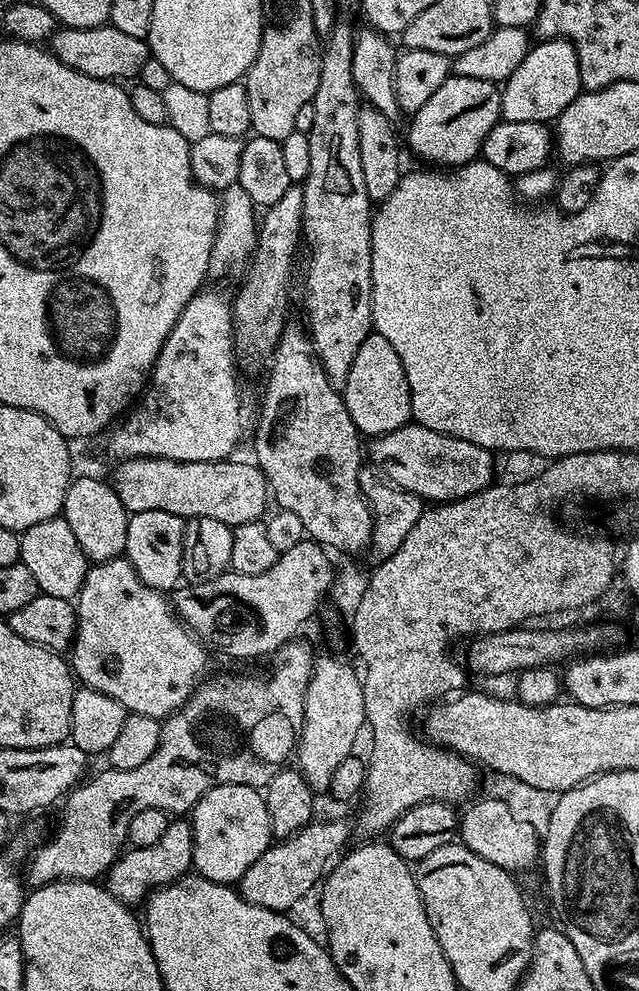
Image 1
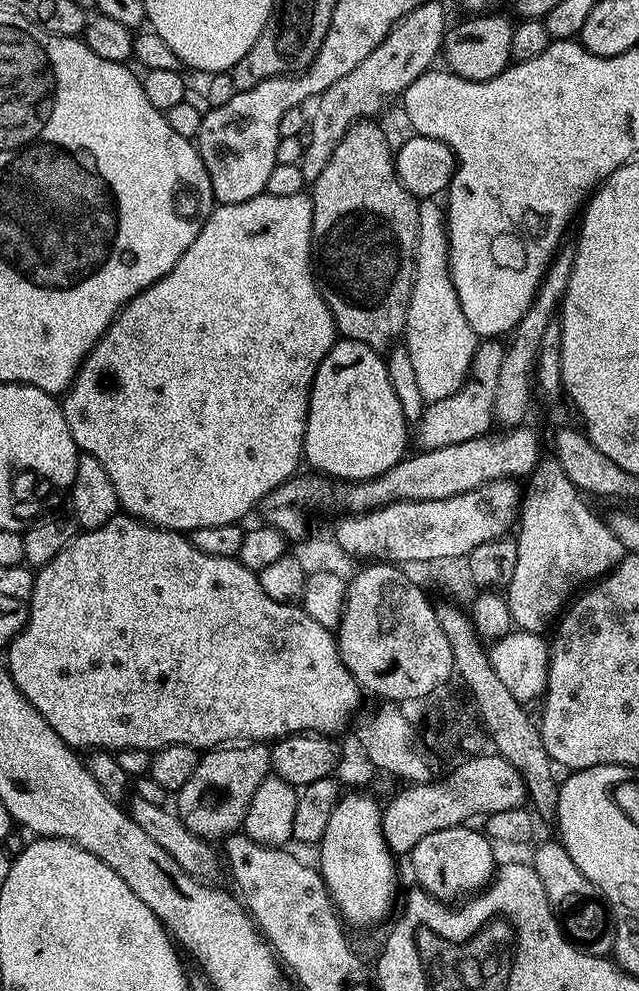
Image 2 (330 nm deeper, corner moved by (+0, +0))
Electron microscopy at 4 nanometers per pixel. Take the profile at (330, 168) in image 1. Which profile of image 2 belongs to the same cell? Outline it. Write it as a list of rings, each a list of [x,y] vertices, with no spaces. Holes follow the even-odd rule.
[[[301,194],[291,196],[290,198],[278,198],[277,196],[255,196],[250,198],[250,202],[234,202],[233,204],[219,204],[213,207],[208,215],[208,221],[202,226],[198,238],[190,242],[190,250],[178,258],[174,270],[166,274],[158,282],[154,282],[146,290],[139,292],[134,299],[129,300],[112,319],[111,326],[100,335],[100,341],[88,351],[88,357],[80,363],[80,368],[76,371],[76,378],[72,381],[71,388],[62,396],[62,407],[66,426],[70,426],[70,434],[74,438],[77,449],[85,456],[98,458],[102,462],[102,467],[106,469],[106,474],[110,474],[110,482],[114,482],[114,490],[118,494],[118,502],[121,509],[127,515],[136,517],[137,520],[144,521],[145,524],[151,524],[158,528],[167,528],[169,532],[182,532],[190,534],[202,526],[226,526],[227,524],[240,524],[243,516],[251,510],[252,507],[261,502],[274,491],[278,486],[282,486],[293,476],[297,475],[299,464],[302,464],[304,455],[304,435],[306,434],[306,422],[308,421],[308,399],[312,393],[312,383],[316,377],[318,366],[322,358],[331,350],[332,345],[336,343],[338,333],[336,330],[336,321],[332,319],[332,311],[326,306],[322,294],[316,288],[316,279],[312,277],[312,201],[307,195]]]

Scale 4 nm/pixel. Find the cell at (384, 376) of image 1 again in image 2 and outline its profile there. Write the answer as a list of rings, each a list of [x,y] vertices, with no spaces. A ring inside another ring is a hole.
[[[337,339],[331,350],[326,354],[326,358],[322,358],[322,362],[318,366],[316,377],[312,383],[312,393],[308,399],[308,421],[306,422],[306,434],[304,435],[303,459],[306,464],[312,467],[309,469],[315,470],[336,482],[372,480],[376,476],[386,474],[386,470],[390,470],[390,466],[394,466],[399,460],[405,459],[406,451],[404,452],[404,447],[407,446],[408,440],[410,444],[410,425],[404,419],[402,402],[398,402],[398,394],[394,394],[394,386],[390,386],[390,374],[388,373],[385,357],[377,349],[366,346],[357,340]]]

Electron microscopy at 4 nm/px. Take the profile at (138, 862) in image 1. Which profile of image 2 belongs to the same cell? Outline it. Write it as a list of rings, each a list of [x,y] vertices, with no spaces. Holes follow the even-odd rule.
[[[240,742],[235,746],[217,746],[201,755],[194,775],[180,792],[175,793],[175,811],[186,830],[209,842],[223,841],[243,825],[254,790],[262,786],[271,772],[272,750],[267,743]]]

